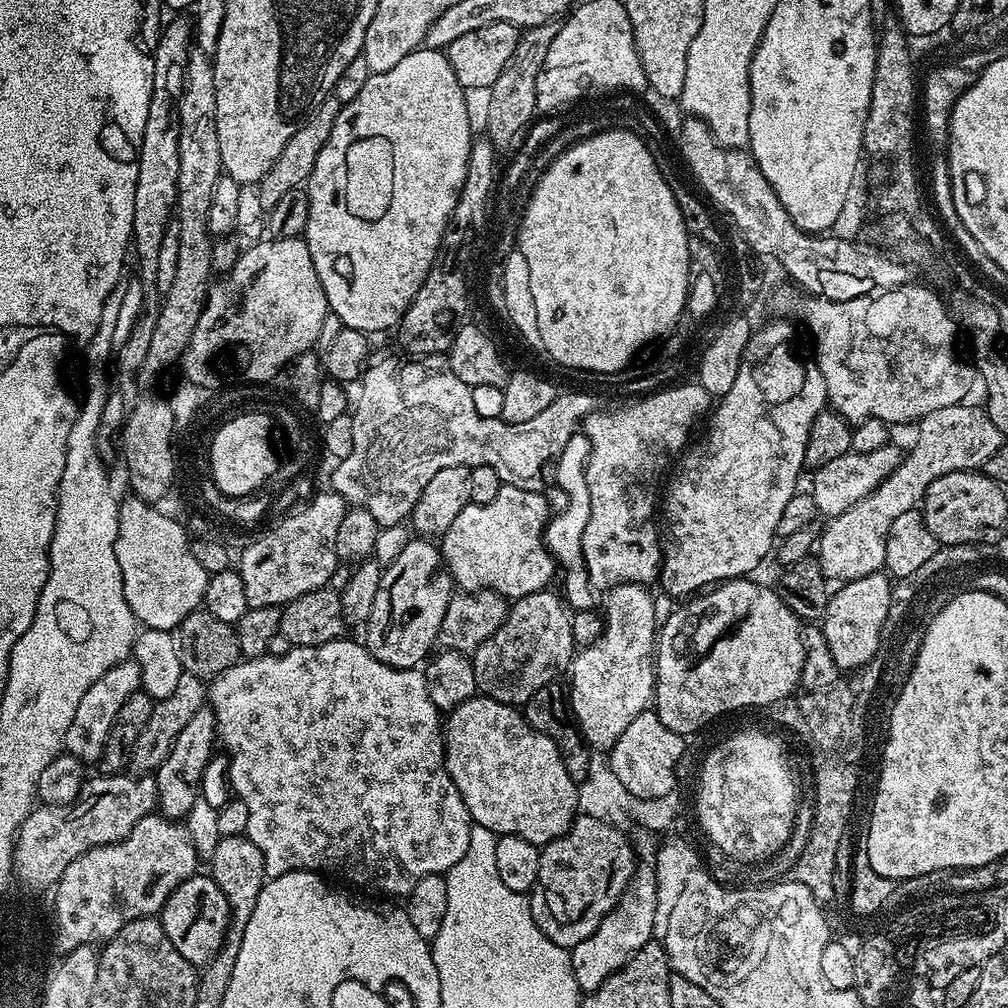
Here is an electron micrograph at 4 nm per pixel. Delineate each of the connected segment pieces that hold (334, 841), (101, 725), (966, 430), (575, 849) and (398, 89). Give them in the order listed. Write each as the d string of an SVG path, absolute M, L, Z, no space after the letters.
M349 638L331 640L325 644L319 644L317 648L297 648L292 646L287 649L289 652L286 653L285 656L265 654L255 658L241 659L211 681L206 696L210 701L212 713L216 715L216 730L219 743L221 745L224 743L225 746L228 747L228 756L232 759L228 764L228 780L232 783L232 788L236 791L237 798L244 803L244 808L248 811L248 828L246 828L246 835L250 838L250 842L254 842L254 846L258 846L258 850L262 850L265 877L281 876L287 872L318 872L327 874L329 877L331 877L330 875L345 876L352 884L380 883L380 888L386 895L407 898L414 890L414 886L417 886L422 878L426 878L427 875L446 874L454 866L454 862L458 862L458 858L462 858L462 854L466 854L466 846L470 846L470 830L473 826L472 816L466 810L466 802L462 802L462 794L458 794L458 786L454 786L454 782L448 773L448 767L444 761L442 713L439 708L434 706L434 702L430 702L430 694L426 694L426 682L424 681L423 671L417 670L416 668L386 666L382 662L378 662L378 658L370 655L367 647L365 647L363 643L355 644L354 641L348 639Z
M129 658L120 664L110 666L86 694L82 694L82 702L78 702L78 710L74 713L74 722L70 722L70 730L66 730L64 752L78 758L85 766L92 766L104 754L104 747L108 744L110 726L114 726L114 718L118 718L118 710L122 710L122 702L130 698L141 687L140 666L135 659Z
M968 402L945 406L942 410L934 410L934 414L926 414L918 421L918 427L917 442L914 443L912 449L906 452L900 465L894 470L894 474L890 474L866 498L854 502L854 506L850 506L850 510L831 517L823 525L818 541L818 553L820 552L818 561L821 570L829 581L847 582L866 578L866 574L881 571L884 568L886 542L890 534L890 526L894 526L894 521L900 515L906 514L906 510L916 508L923 501L930 482L942 478L942 474L983 469L987 460L994 454L998 454L1000 447L1006 443L1005 433L1000 432L998 426L994 426L994 422L988 417L987 411L983 407L971 408Z
M580 814L573 820L568 831L540 848L538 878L530 893L530 903L538 930L542 930L550 942L569 950L578 946L578 942L590 938L594 930L598 930L602 918L606 918L606 914L614 910L618 898L622 898L626 886L636 875L638 857L633 841L629 837L627 840L619 831L621 829L615 824Z
M421 46L417 48L415 52L406 54L402 58L402 62L398 62L398 66L390 66L390 70L371 73L366 82L366 86L362 86L362 90L358 90L358 95L354 97L350 103L341 107L338 118L334 122L334 130L330 130L330 138L326 142L326 146L322 146L322 150L318 154L318 162L314 162L314 170L310 174L310 178L306 181L306 191L310 198L310 218L308 219L308 225L304 227L302 239L308 243L310 258L314 258L314 270L318 270L318 282L322 282L322 290L326 290L326 298L328 299L331 315L335 317L335 319L337 316L337 318L341 320L339 323L343 325L343 327L353 328L365 334L384 332L387 328L395 329L397 325L399 325L400 319L406 314L408 307L412 305L412 299L418 294L422 282L426 282L430 270L436 264L444 242L444 234L448 223L452 220L458 205L461 203L460 191L463 193L468 183L468 162L473 157L472 145L474 143L474 135L472 136L472 120L468 117L468 100L464 96L467 96L466 90L458 82L458 78L454 78L454 70L450 66L447 55L441 50Z

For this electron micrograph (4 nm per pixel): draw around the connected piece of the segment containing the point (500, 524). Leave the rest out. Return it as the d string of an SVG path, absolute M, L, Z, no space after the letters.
M506 484L494 494L491 502L485 504L467 504L450 522L444 531L438 547L442 557L443 567L452 577L455 587L466 592L477 592L488 588L492 592L507 598L509 601L520 600L526 594L545 591L552 580L552 575L558 572L558 565L544 545L544 531L550 519L548 500L540 492L531 492L528 486Z

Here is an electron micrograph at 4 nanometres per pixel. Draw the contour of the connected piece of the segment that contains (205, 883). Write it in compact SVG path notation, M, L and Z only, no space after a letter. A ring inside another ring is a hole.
M197 874L182 882L170 894L164 907L158 913L162 930L166 930L166 938L174 942L174 950L186 958L186 962L203 966L218 954L222 942L226 938L230 906L226 902L226 894L218 890L218 882L214 882L211 875Z

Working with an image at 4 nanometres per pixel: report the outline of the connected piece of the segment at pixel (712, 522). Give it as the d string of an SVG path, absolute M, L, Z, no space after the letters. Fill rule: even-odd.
M776 318L773 324L768 324L764 329L757 331L750 338L750 342L744 351L742 362L738 366L738 375L734 377L734 386L725 396L719 397L720 404L711 413L712 425L708 428L708 433L704 436L704 445L700 448L700 453L693 458L692 464L684 464L680 468L680 473L672 480L672 485L667 485L662 496L662 524L666 529L666 539L663 541L664 562L660 569L659 587L673 598L686 598L699 590L715 586L725 580L739 580L752 574L757 567L769 559L774 548L774 541L778 536L778 522L782 522L782 510L786 510L786 502L797 495L796 483L800 480L800 471L805 471L804 455L806 454L806 438L810 434L810 425L814 423L814 418L818 418L820 412L825 411L828 404L826 394L826 382L816 365L815 355L804 353L804 348L800 344L792 341L793 321L788 318Z

